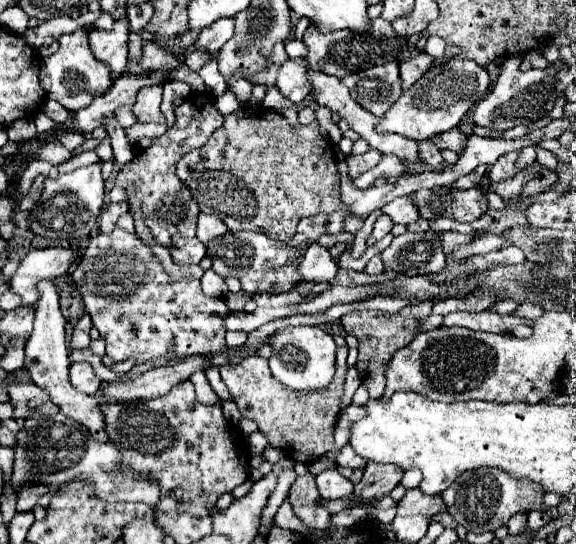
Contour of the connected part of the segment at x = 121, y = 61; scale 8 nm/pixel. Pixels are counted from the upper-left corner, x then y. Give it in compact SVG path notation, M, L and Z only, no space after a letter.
M127 17L117 19L113 29L93 29L89 33L89 45L93 55L113 67L113 77L121 77L127 65L127 43L129 43L129 21Z

